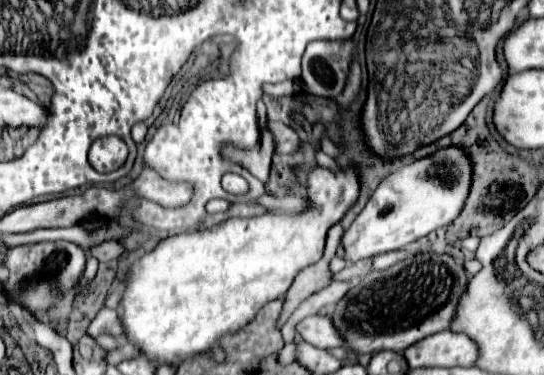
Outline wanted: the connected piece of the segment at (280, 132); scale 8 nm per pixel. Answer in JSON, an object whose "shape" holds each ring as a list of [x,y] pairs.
{"shape":[[[277,126],[271,130],[275,130],[275,140],[277,140],[277,152],[283,152],[283,154],[295,154],[301,150],[301,140],[299,140],[299,134],[291,128],[291,126]]]}

